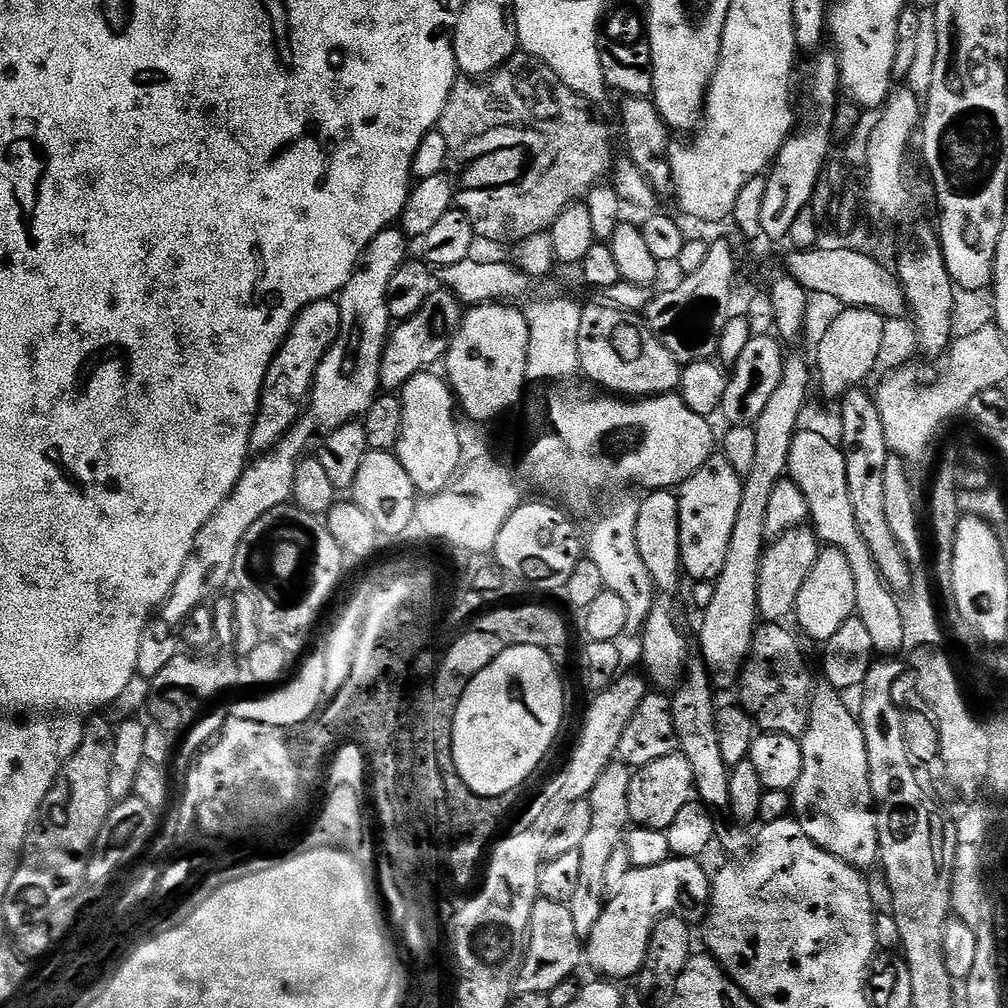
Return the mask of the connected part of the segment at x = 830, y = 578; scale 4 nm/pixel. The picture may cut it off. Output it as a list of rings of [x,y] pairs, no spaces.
[[[825,547],[798,590],[794,619],[796,618],[801,630],[810,639],[823,642],[829,640],[838,630],[838,626],[842,626],[842,622],[852,617],[855,611],[856,591],[850,562],[846,562],[846,554],[842,554],[842,550]]]

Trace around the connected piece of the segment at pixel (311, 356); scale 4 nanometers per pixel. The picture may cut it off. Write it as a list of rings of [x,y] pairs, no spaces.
[[[335,299],[319,300],[308,304],[293,319],[292,329],[275,358],[266,370],[266,378],[260,395],[260,405],[256,411],[256,421],[250,434],[250,449],[253,453],[267,452],[292,429],[300,413],[304,411],[318,366],[335,342],[340,329],[340,305]]]

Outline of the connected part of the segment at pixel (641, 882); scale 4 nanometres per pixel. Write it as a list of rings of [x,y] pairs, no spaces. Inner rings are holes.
[[[670,858],[658,866],[629,869],[625,878],[622,879],[618,894],[606,900],[598,922],[594,922],[594,928],[586,937],[586,964],[596,971],[597,977],[607,978],[612,982],[631,981],[640,972],[646,956],[649,936],[656,921],[663,916],[675,916],[692,912],[695,908],[705,907],[710,895],[710,876],[709,873],[704,873],[704,868],[700,863],[701,861],[696,858]]]

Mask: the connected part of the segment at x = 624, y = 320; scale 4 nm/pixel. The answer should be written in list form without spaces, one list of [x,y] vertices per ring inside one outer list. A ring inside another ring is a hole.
[[[603,302],[585,307],[578,326],[580,372],[597,384],[597,389],[616,398],[647,398],[677,391],[680,372],[675,358],[647,328],[636,324],[631,315]]]

